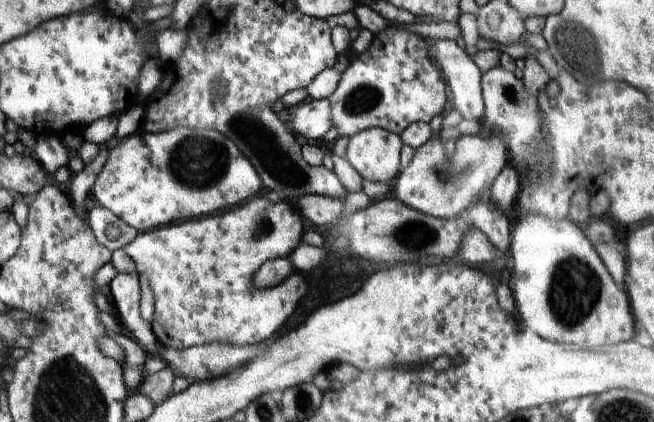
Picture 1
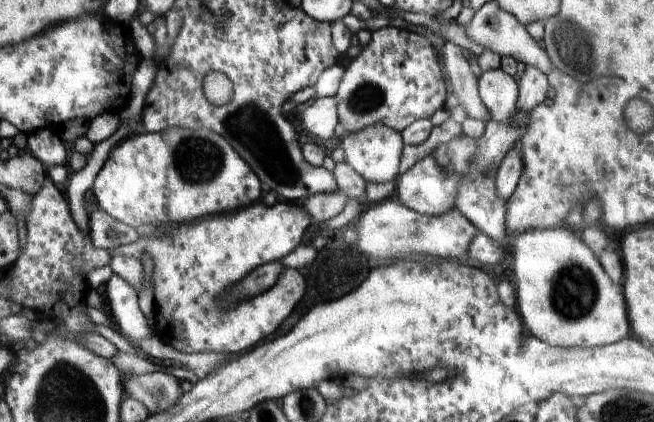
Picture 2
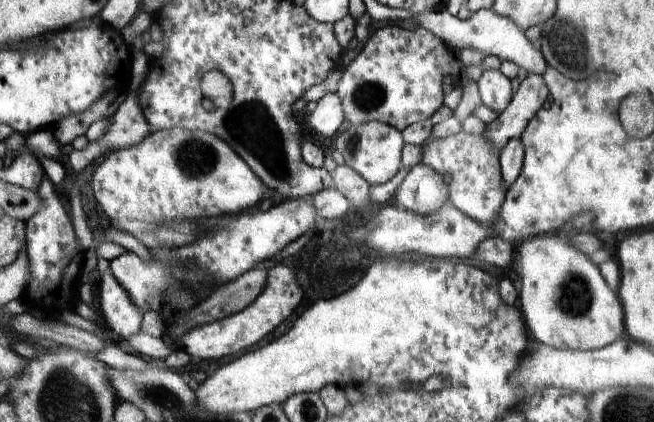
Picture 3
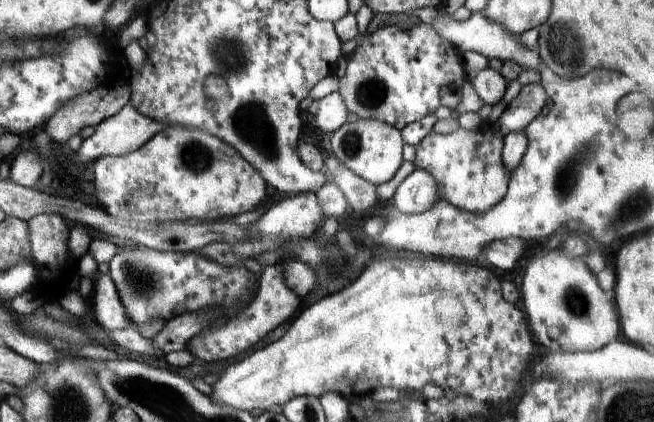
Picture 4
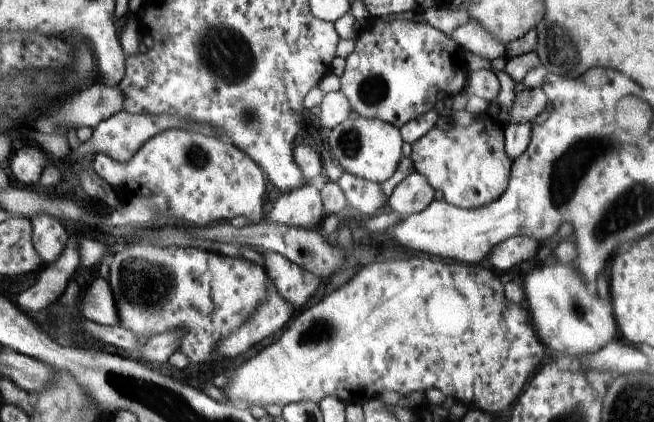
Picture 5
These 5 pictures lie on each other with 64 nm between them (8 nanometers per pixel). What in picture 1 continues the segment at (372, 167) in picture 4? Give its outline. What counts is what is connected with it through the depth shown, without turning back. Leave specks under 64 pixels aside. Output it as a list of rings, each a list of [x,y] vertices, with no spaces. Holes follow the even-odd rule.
[[[372,127],[349,137],[346,144],[345,159],[358,171],[363,179],[379,183],[393,184],[392,178],[398,176],[400,168],[401,135],[382,127]]]

